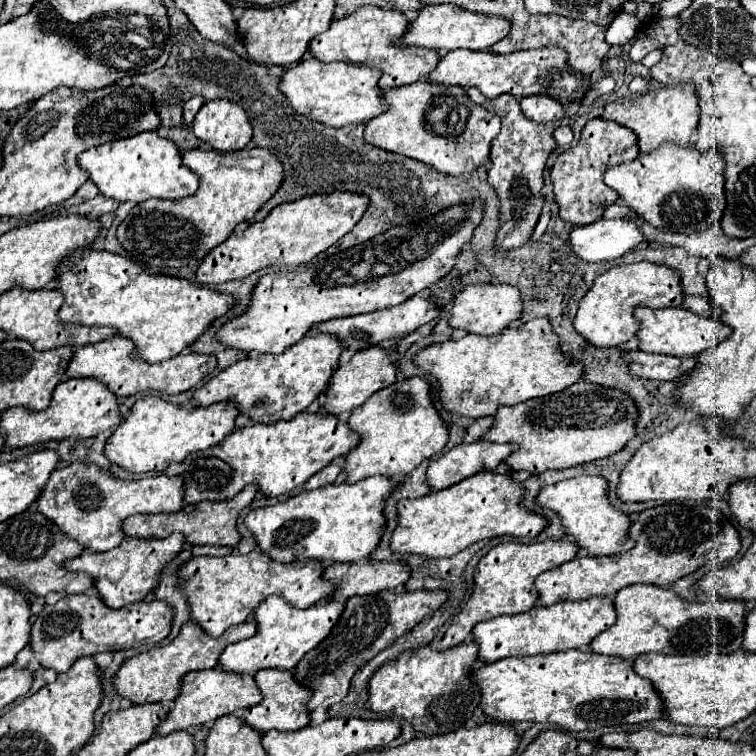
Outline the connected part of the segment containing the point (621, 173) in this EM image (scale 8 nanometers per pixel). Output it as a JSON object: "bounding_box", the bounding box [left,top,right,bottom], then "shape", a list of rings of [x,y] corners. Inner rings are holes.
{"bounding_box":[604,142,726,232],"shape":[[[666,142],[650,154],[640,154],[636,162],[612,166],[604,174],[604,182],[618,192],[628,208],[664,232],[702,232],[710,224],[716,224],[726,208],[724,158],[718,150],[700,154],[692,146],[680,148]]]}

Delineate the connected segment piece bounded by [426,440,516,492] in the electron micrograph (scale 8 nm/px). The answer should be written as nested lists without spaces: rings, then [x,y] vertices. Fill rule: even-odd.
[[[480,440],[472,444],[458,444],[430,462],[426,470],[428,488],[432,492],[444,490],[478,472],[494,470],[514,450],[516,444],[492,444]]]

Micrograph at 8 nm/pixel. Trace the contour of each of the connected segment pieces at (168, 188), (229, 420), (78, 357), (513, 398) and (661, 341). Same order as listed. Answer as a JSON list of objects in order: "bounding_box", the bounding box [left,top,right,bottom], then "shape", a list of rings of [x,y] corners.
[{"bounding_box":[78,132,198,202],"shape":[[[140,132],[130,138],[112,140],[90,148],[78,156],[78,166],[88,172],[102,196],[118,202],[142,202],[148,198],[186,198],[198,190],[198,176],[182,164],[180,152],[172,140],[160,138],[156,132]]]},{"bounding_box":[104,396,238,474],"shape":[[[142,396],[136,400],[130,414],[122,418],[120,426],[106,440],[104,454],[112,464],[132,474],[152,470],[162,472],[172,460],[182,462],[190,452],[206,450],[222,442],[222,438],[226,438],[236,428],[236,416],[238,410],[234,410],[232,402],[218,402],[208,408],[182,408],[164,402],[158,396]]]},{"bounding_box":[66,336,216,398],"shape":[[[122,336],[106,338],[98,344],[88,344],[82,348],[76,348],[72,354],[72,360],[66,368],[68,378],[96,378],[108,386],[112,394],[118,398],[132,396],[136,392],[166,392],[166,394],[180,394],[184,390],[190,390],[196,386],[206,374],[210,374],[216,366],[216,358],[204,356],[204,354],[178,354],[170,360],[164,360],[160,364],[146,364],[146,362],[134,362],[130,358],[130,342]]]},{"bounding_box":[412,318,582,418],"shape":[[[548,318],[530,320],[526,324],[520,324],[518,328],[508,326],[506,330],[502,330],[500,334],[494,334],[494,336],[468,334],[460,340],[446,340],[440,344],[430,344],[430,346],[418,350],[418,354],[414,356],[412,362],[420,370],[424,370],[430,378],[434,378],[436,384],[440,386],[438,398],[440,398],[444,410],[448,410],[450,414],[456,414],[456,416],[466,416],[466,418],[494,416],[498,406],[502,406],[502,404],[512,406],[518,402],[526,402],[530,398],[560,392],[560,390],[576,384],[582,376],[580,362],[570,364],[562,358],[562,354],[558,350],[558,336],[554,336],[550,332]]]},{"bounding_box":[634,308,730,358],"shape":[[[636,308],[634,316],[640,324],[638,330],[638,340],[640,340],[640,350],[642,352],[652,352],[652,354],[666,354],[666,356],[678,356],[678,358],[690,358],[698,352],[704,350],[712,350],[714,346],[718,346],[724,338],[730,336],[730,328],[724,326],[720,320],[716,318],[704,318],[698,316],[686,308],[662,308],[662,310],[654,310],[654,308]]]}]

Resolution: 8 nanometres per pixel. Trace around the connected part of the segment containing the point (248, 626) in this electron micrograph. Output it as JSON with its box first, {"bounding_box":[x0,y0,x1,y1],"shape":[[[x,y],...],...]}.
{"bounding_box":[114,622,256,704],"shape":[[[186,622],[178,636],[166,644],[166,646],[158,646],[152,652],[144,652],[138,656],[128,658],[118,672],[114,674],[114,688],[122,698],[128,698],[132,704],[146,704],[146,702],[168,702],[174,700],[178,696],[178,686],[182,680],[182,674],[192,672],[192,670],[206,670],[206,668],[214,668],[218,664],[218,654],[232,642],[238,640],[246,640],[250,636],[254,636],[256,626],[254,622],[244,622],[244,624],[236,624],[232,628],[228,628],[222,636],[218,638],[210,638],[206,636],[202,630],[198,630],[198,626],[194,626],[194,622]]]}

